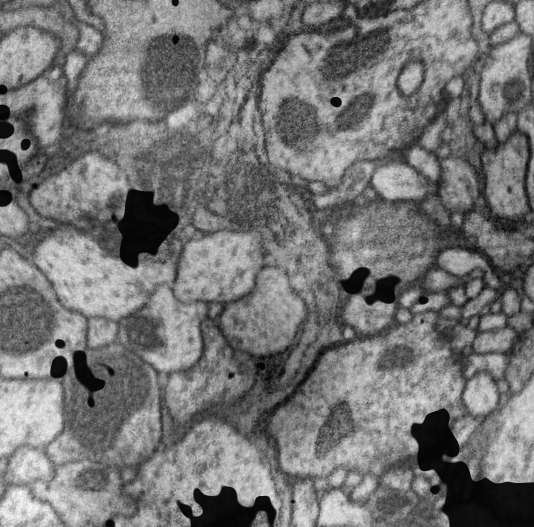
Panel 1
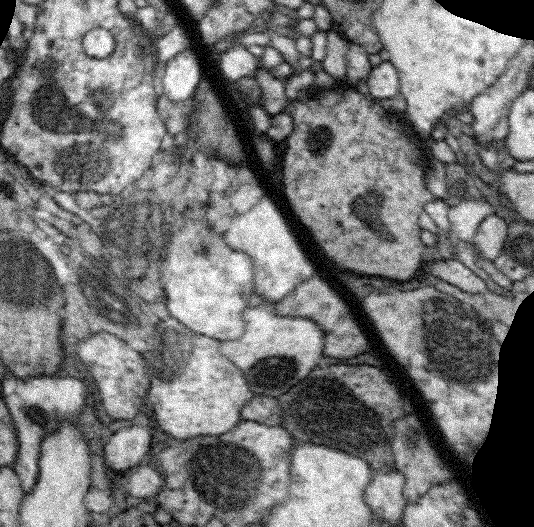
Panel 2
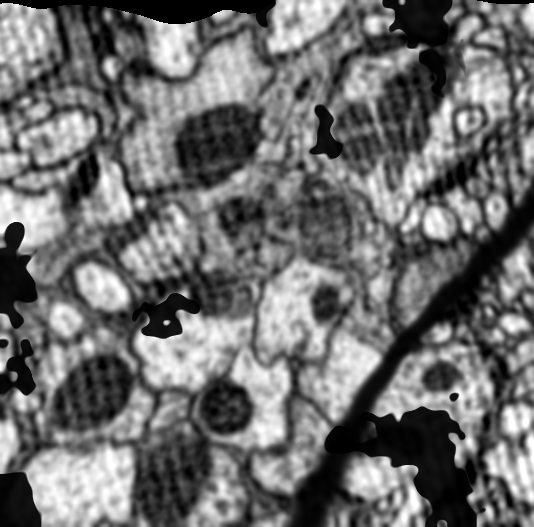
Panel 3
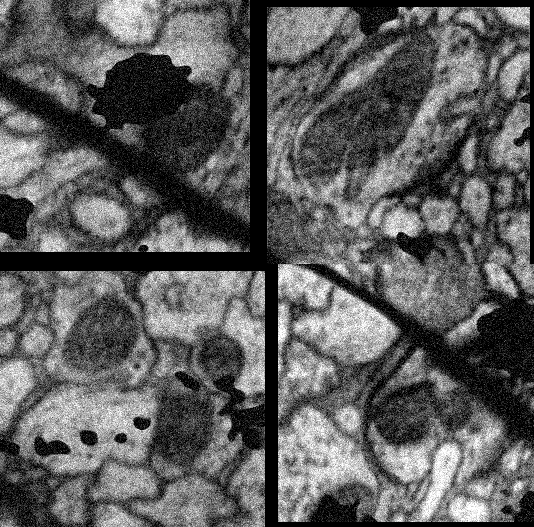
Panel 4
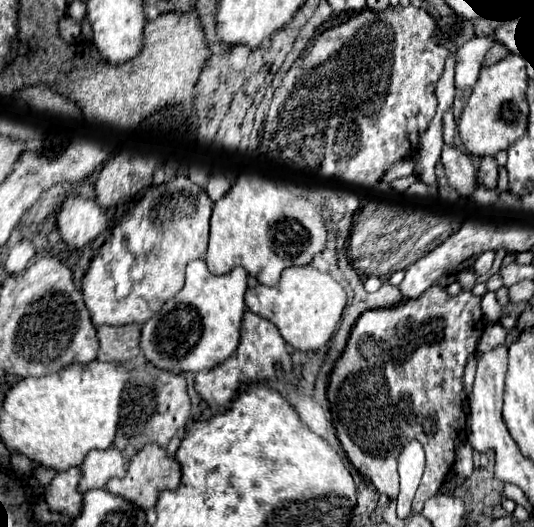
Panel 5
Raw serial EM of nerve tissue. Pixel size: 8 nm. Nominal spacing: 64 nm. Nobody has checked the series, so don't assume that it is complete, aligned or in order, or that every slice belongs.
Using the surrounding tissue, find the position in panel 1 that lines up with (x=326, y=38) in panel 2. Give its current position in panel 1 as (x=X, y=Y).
(x=509, y=328)

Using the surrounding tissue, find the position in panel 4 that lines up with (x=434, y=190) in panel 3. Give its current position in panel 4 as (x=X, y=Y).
(x=406, y=193)

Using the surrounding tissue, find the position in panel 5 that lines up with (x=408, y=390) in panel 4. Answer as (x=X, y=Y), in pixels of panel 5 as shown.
(x=357, y=380)

